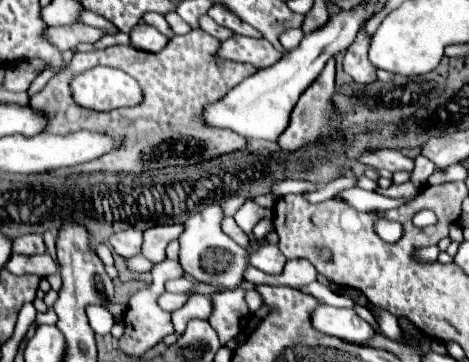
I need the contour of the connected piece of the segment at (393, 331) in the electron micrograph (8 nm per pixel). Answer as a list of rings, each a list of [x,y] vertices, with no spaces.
[[[371,306],[371,308],[379,312],[379,320],[377,320],[377,324],[379,324],[381,332],[383,332],[387,338],[391,338],[391,340],[395,340],[395,342],[401,342],[401,340],[403,340],[403,330],[399,328],[399,324],[397,324],[397,318],[395,318],[395,316],[391,316],[389,312],[381,310],[381,308],[375,308],[375,306]]]

